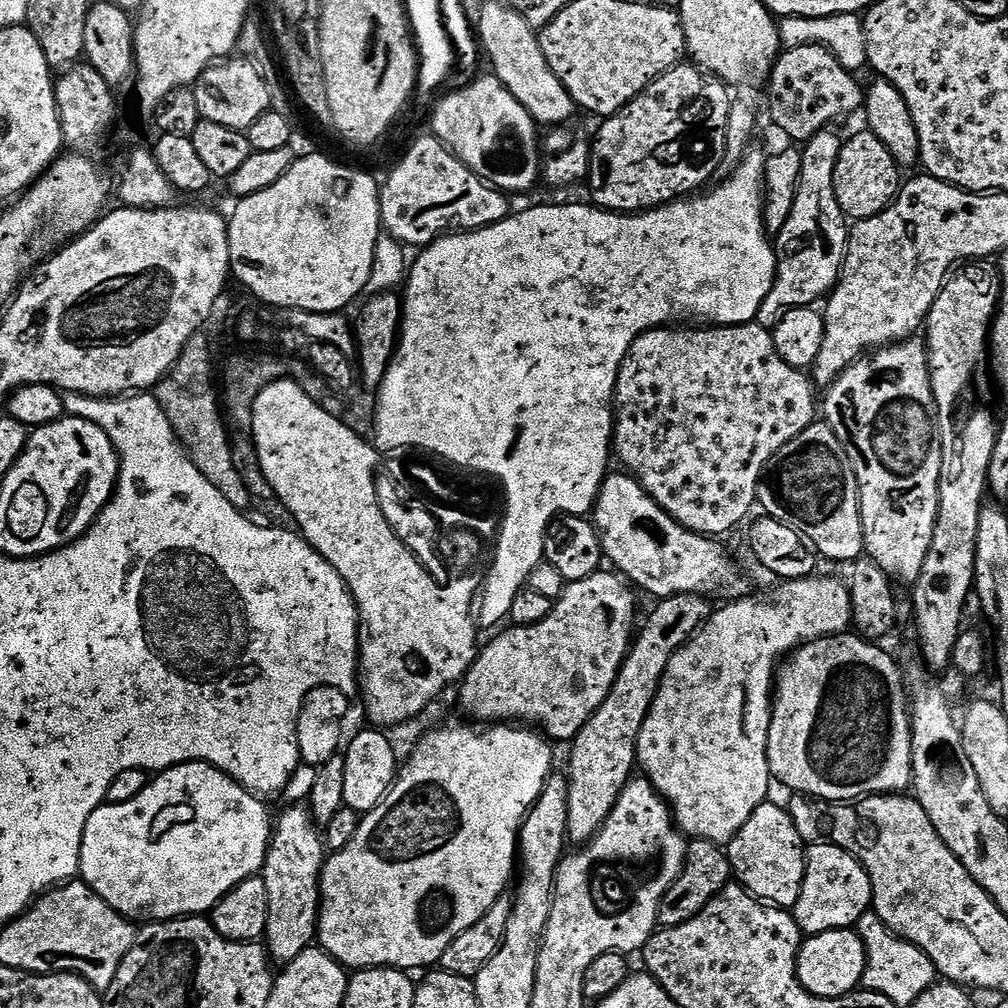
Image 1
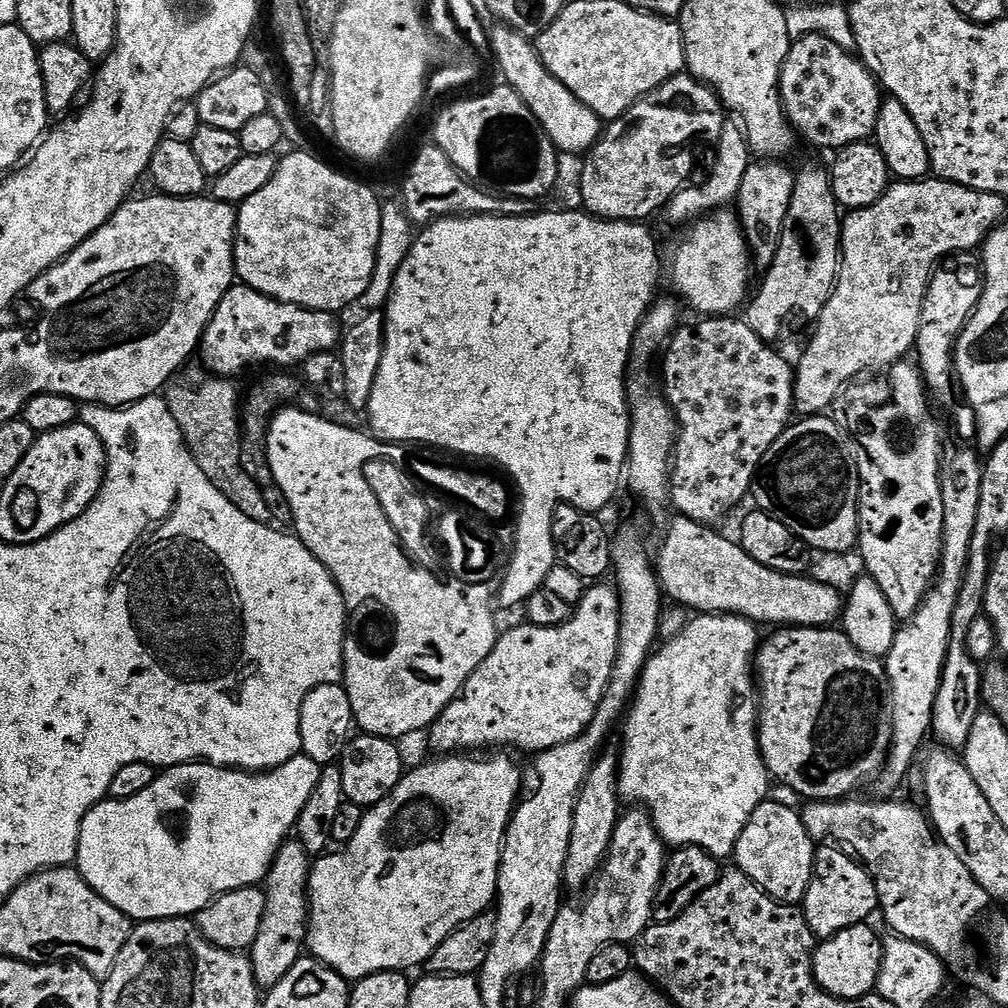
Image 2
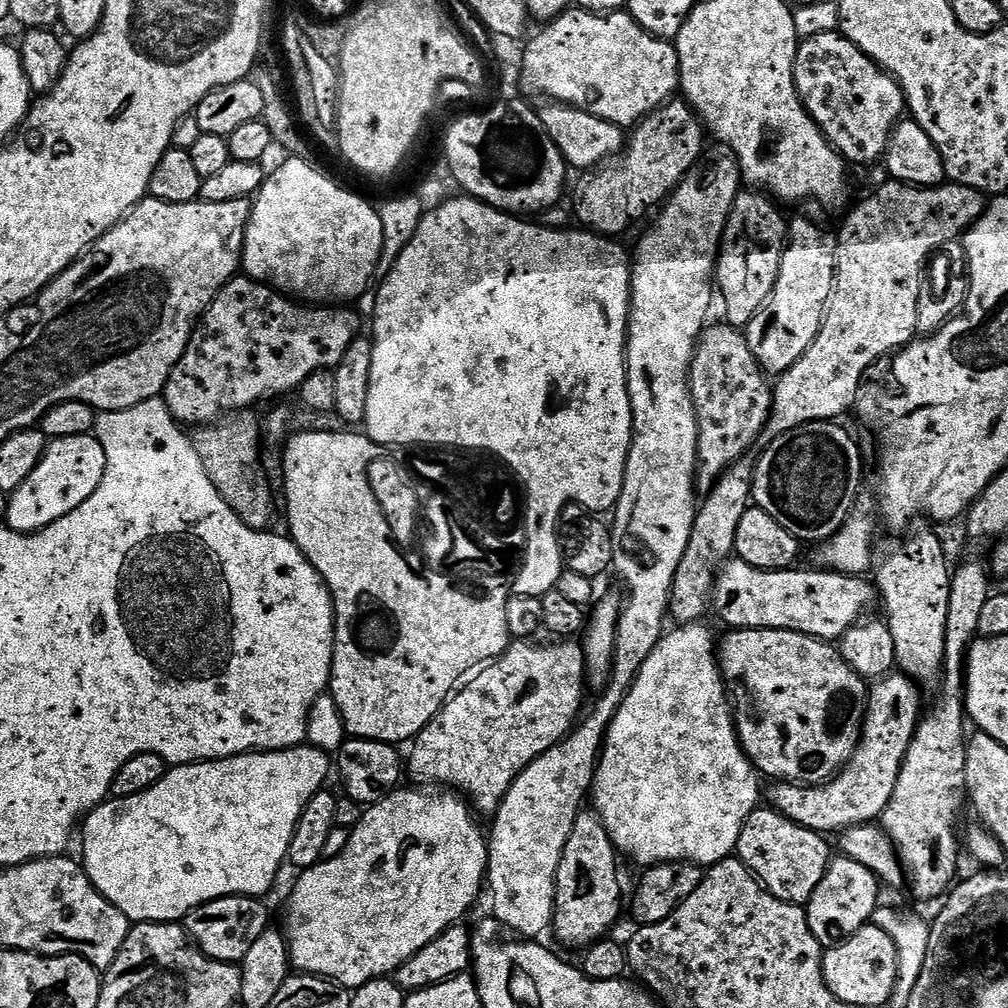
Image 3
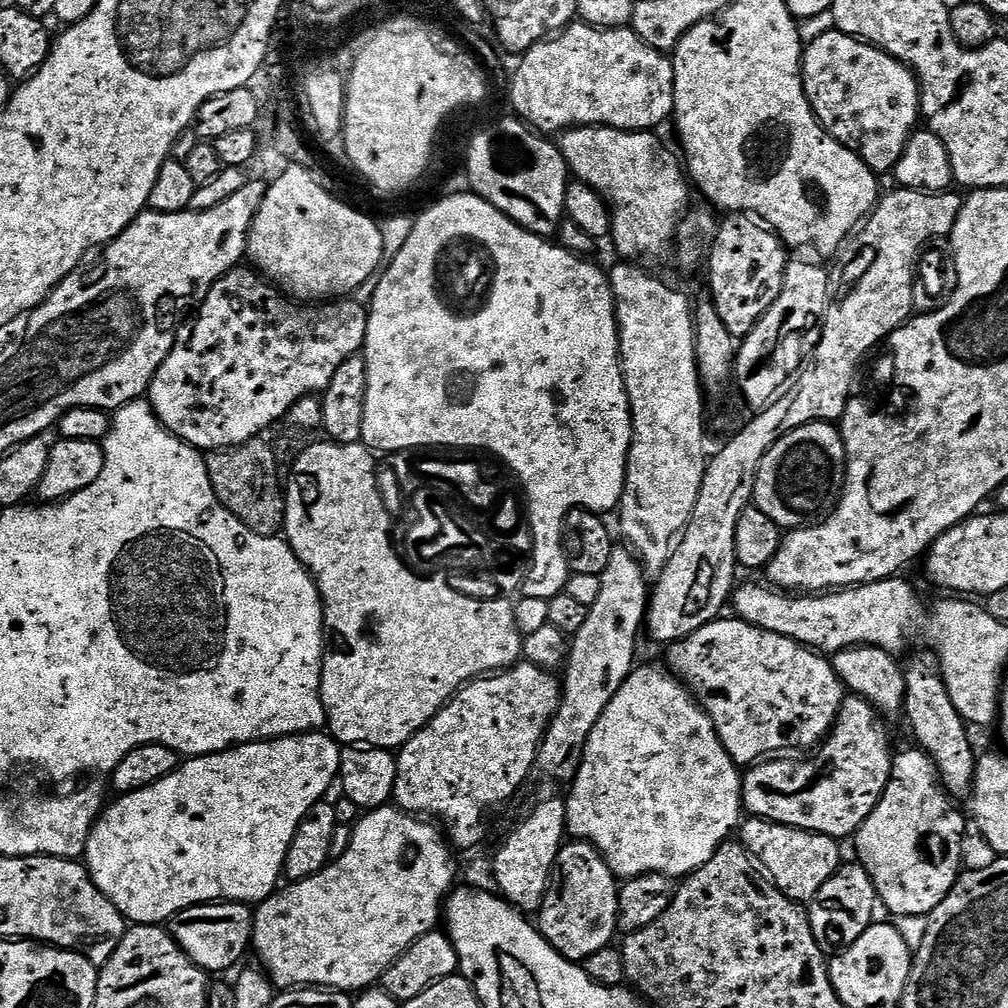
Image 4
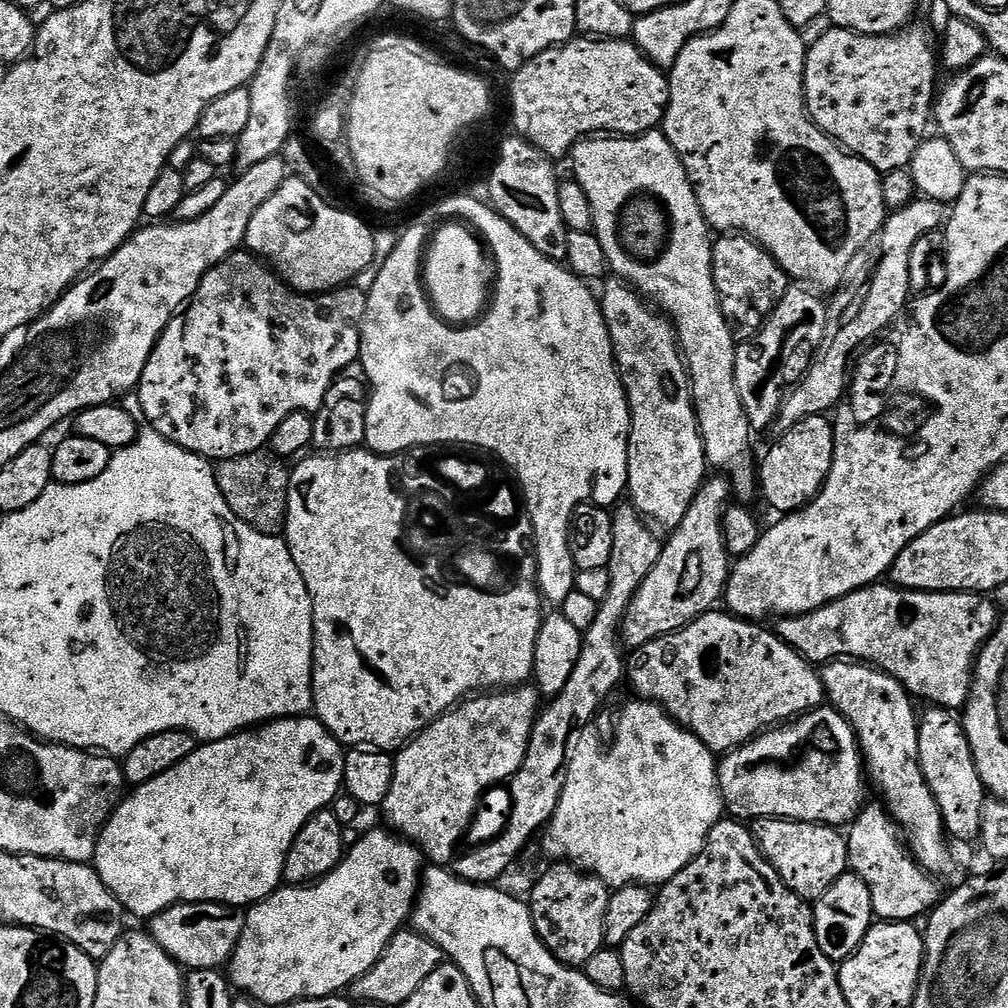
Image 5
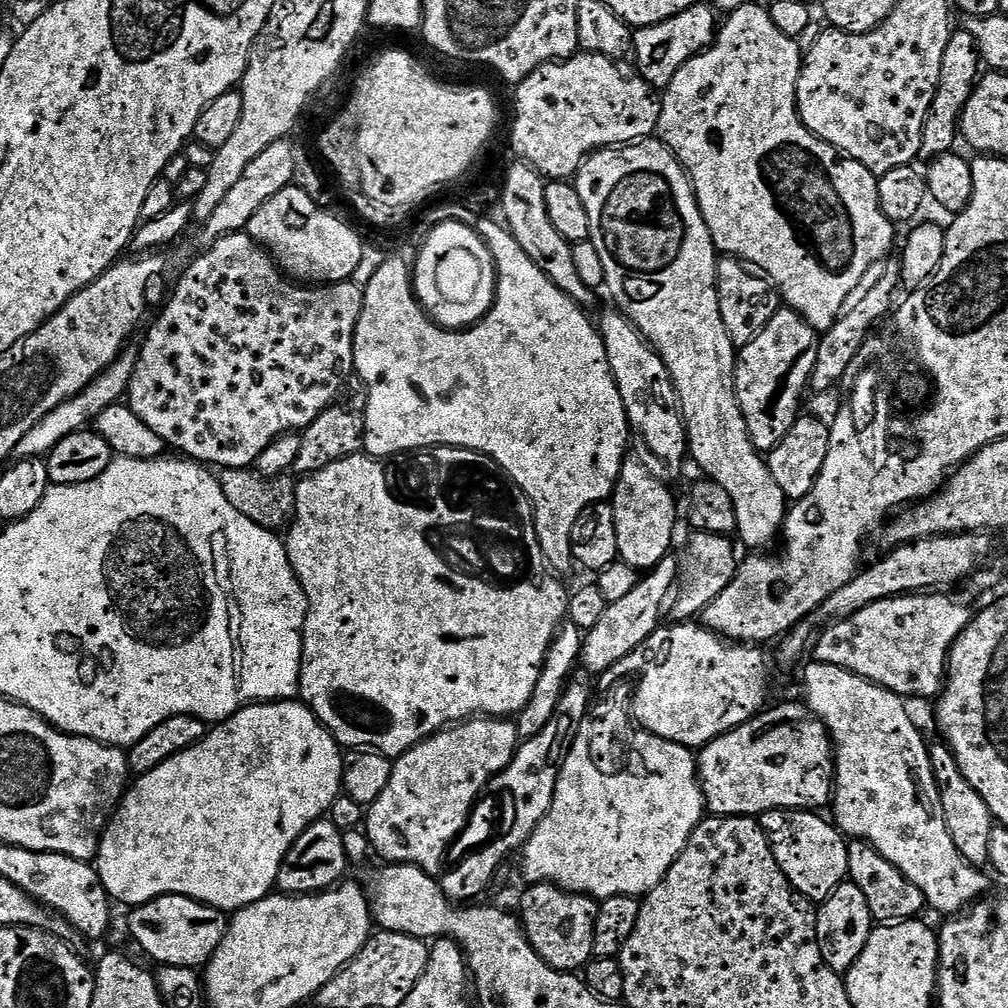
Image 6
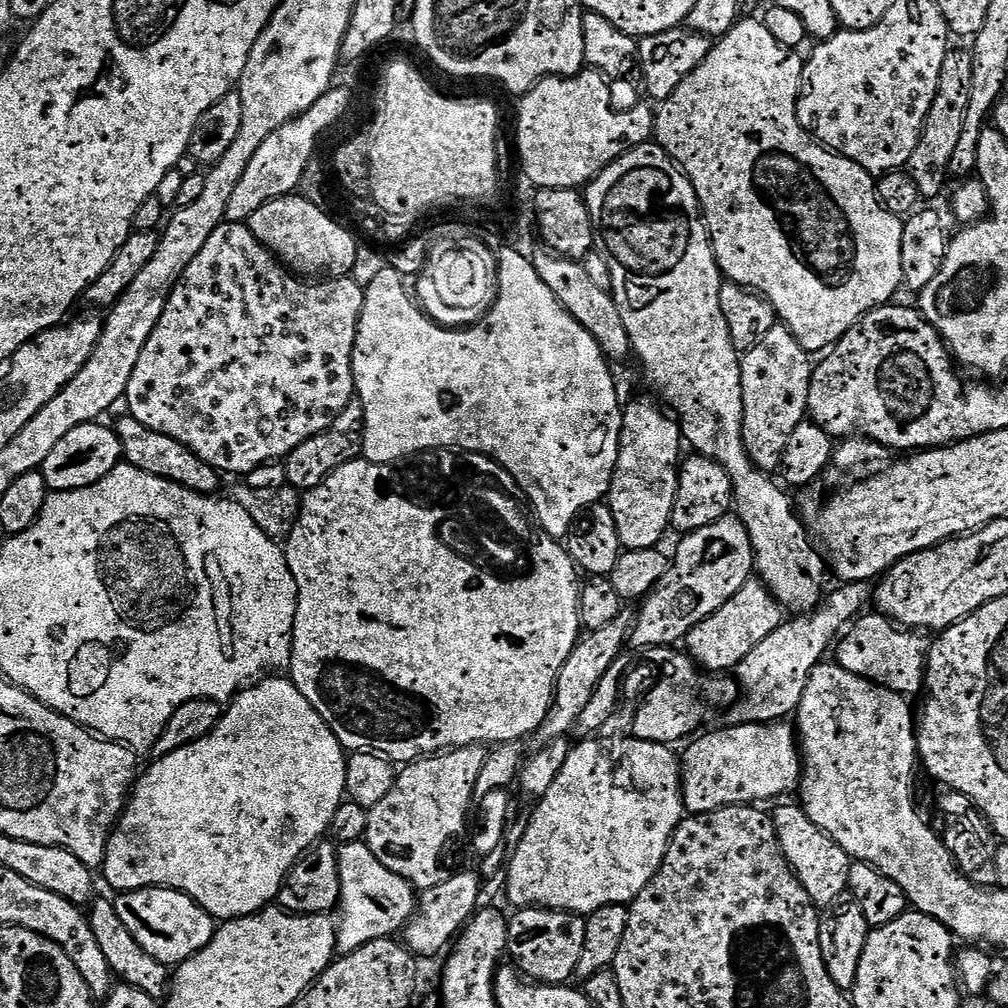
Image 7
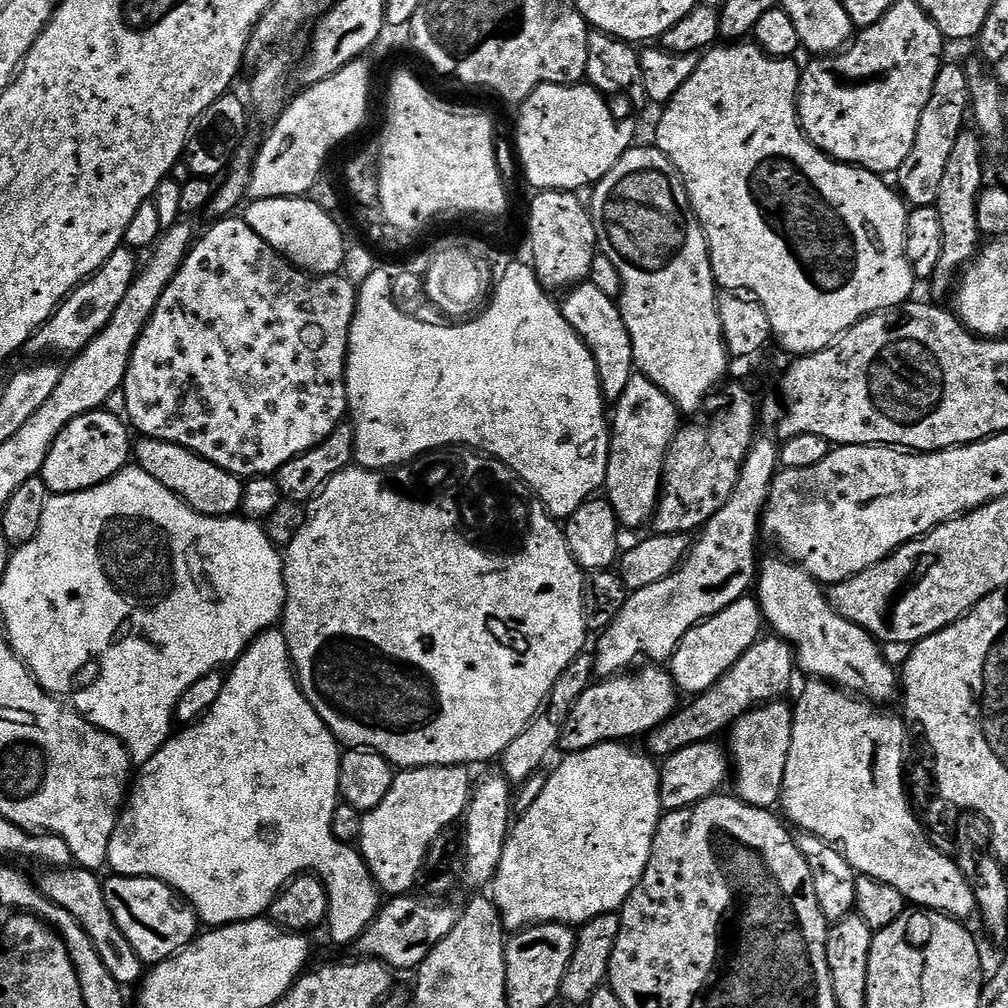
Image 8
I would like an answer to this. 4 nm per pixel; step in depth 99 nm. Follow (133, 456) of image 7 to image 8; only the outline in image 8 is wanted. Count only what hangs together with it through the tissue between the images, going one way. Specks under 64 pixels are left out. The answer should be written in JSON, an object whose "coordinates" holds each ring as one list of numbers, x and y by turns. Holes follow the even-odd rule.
{"coordinates":[[137,439,134,444,134,464,141,468,154,482,162,482,167,489,187,502,196,512,203,516,233,515,241,509,244,496,243,481,212,462,194,454,186,447,165,440]]}

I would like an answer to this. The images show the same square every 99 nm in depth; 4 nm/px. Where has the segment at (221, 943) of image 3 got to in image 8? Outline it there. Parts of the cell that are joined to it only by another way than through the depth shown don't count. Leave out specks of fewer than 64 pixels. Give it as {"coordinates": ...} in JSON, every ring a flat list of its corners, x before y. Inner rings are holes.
{"coordinates":[[112,874,109,877,109,880,103,881,106,906,110,906,110,914,114,914,118,930,122,930,126,942,134,946,134,950,145,965,155,966,162,960,168,960,196,939,198,935,196,911,192,909,191,904,181,903,170,885,145,876]]}

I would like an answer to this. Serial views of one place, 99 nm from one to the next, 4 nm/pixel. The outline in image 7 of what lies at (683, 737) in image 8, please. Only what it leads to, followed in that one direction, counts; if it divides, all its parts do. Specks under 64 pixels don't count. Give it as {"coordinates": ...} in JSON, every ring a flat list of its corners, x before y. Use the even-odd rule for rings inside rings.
{"coordinates":[[844,582,839,587,837,592,827,593,819,608,807,614,793,615,787,622,780,624,774,634,762,638,762,642,758,642,758,646,754,646,754,650,750,650,750,654,746,654,746,658,742,658,742,662,736,665,734,676,738,681,738,695,727,709,729,725,784,722,799,710,802,694,806,694,806,682,810,682,814,666,818,666,825,659,824,651,827,650,828,643,830,648,833,641,845,631,846,626,851,625,867,609,864,607,867,604,869,607,870,604,870,588,867,583]]}

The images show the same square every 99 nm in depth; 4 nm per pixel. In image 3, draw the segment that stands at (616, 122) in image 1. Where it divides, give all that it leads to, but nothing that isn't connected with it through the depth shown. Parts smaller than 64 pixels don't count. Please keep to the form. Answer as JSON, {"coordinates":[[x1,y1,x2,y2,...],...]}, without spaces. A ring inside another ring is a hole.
{"coordinates":[[680,98,661,104,635,125,633,132,627,151,585,171,572,192,571,211,589,232,620,238,635,220,663,205,676,185,697,167,704,152,706,129,692,105]]}

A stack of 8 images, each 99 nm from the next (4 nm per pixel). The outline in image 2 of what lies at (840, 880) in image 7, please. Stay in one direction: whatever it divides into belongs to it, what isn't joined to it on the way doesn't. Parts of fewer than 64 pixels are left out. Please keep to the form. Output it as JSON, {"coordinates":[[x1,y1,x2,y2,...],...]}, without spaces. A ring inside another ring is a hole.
{"coordinates":[[769,798,750,814,750,822,742,830,742,834,736,843,734,853,735,867,744,872,751,880,760,887,766,896,772,897,773,900,781,904,799,905,804,899,806,890,812,881,812,873,816,870,816,853,817,845,812,845,814,838,806,830,803,815,792,808,787,808,784,804,779,804,775,798]]}

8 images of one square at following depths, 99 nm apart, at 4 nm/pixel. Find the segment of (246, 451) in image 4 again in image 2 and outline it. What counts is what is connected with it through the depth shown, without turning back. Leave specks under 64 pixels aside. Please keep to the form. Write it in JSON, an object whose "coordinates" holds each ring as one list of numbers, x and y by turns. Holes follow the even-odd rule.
{"coordinates":[[203,366,192,367,177,372,167,385,166,399,170,414,174,414,174,422,178,422,186,446,194,462,198,462,202,474,206,474,206,478,210,478,210,482,214,482,214,486,218,486,218,490,226,494,226,498,230,498,230,502,234,502,234,506,238,506,246,518,259,524,268,524,272,515,266,506,266,498,262,498,262,490,258,490,254,478,242,470,242,408,238,396,236,400,236,388,232,385,235,383,209,372]]}

